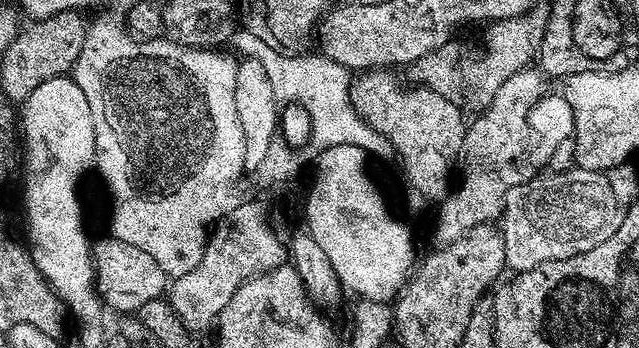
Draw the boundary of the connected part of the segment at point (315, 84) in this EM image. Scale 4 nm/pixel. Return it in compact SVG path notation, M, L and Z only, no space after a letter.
M283 53L280 58L280 70L278 66L276 70L272 68L271 90L277 101L299 104L309 115L312 122L311 145L314 144L318 150L334 145L354 145L371 157L374 155L391 161L395 157L393 144L384 135L370 129L352 107L352 100L349 98L351 71L323 54L296 55L300 54Z

